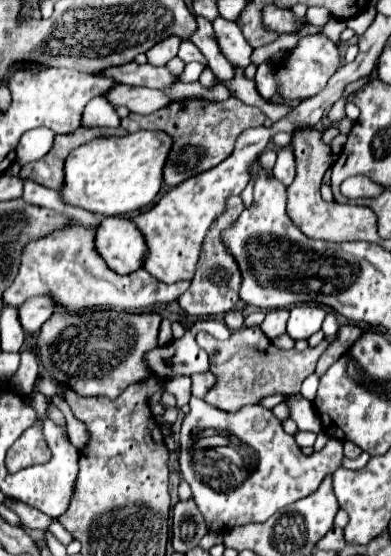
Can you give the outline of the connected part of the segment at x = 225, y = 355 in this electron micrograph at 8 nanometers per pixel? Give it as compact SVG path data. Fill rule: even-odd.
M242 327L234 331L226 341L218 341L208 333L198 333L196 341L204 351L208 351L210 371L216 375L216 385L204 399L206 403L222 411L238 411L242 405L258 403L262 397L274 393L298 393L302 381L314 373L318 357L328 347L328 341L324 339L314 349L308 347L302 353L296 349L280 351L266 339L266 335L258 327Z

